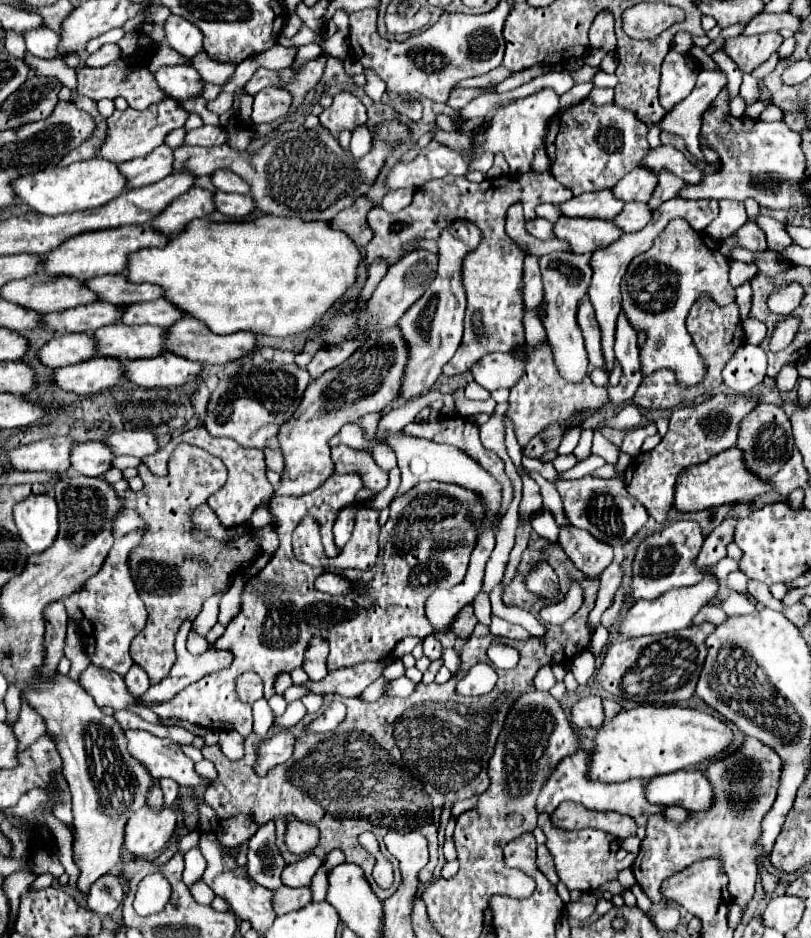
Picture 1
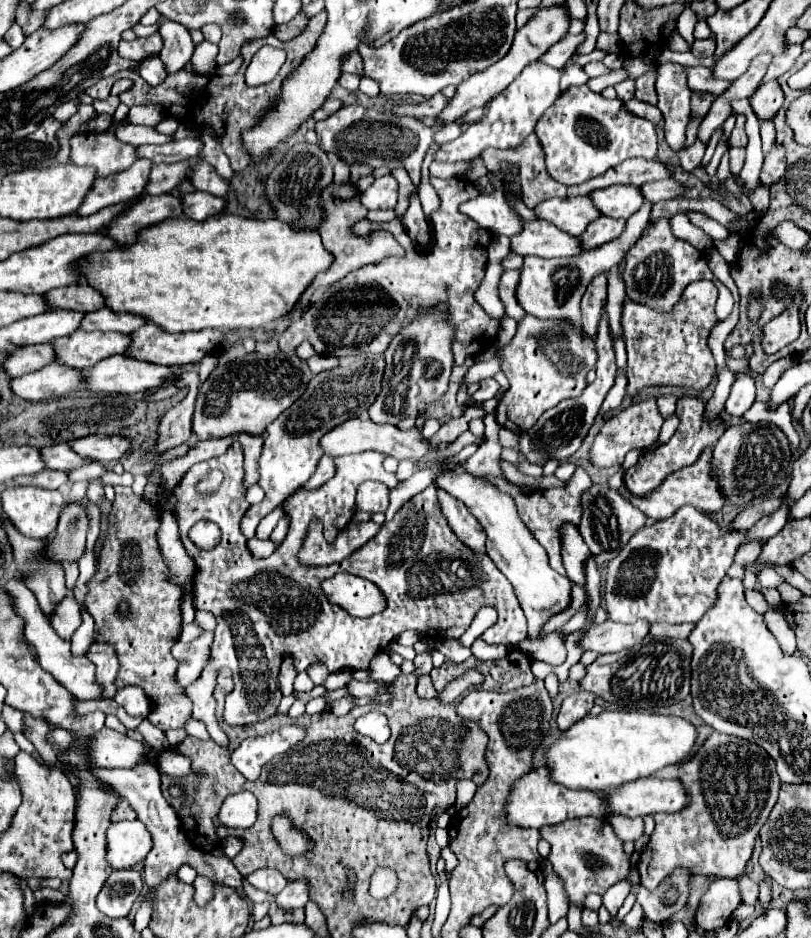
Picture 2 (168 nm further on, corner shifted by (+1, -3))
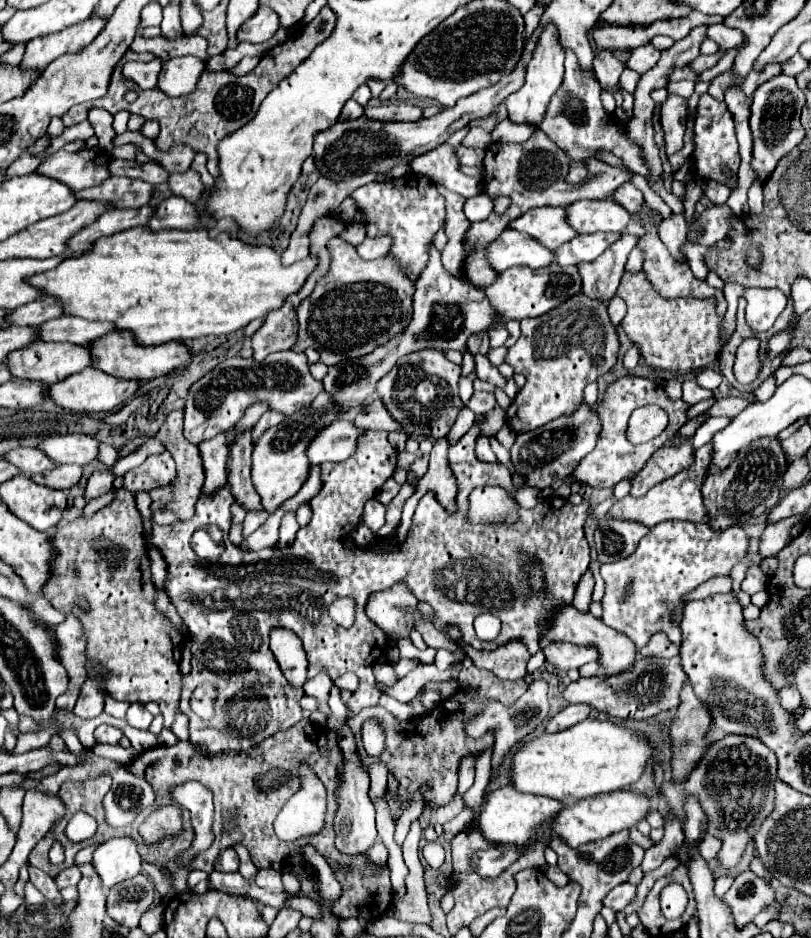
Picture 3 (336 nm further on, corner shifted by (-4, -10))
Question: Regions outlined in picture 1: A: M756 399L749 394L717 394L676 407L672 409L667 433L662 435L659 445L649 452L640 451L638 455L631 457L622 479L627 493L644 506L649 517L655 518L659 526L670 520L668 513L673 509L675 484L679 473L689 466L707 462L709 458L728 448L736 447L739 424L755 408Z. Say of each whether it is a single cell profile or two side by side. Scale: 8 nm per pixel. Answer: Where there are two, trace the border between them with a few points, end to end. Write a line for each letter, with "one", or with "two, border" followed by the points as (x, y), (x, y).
A: one

